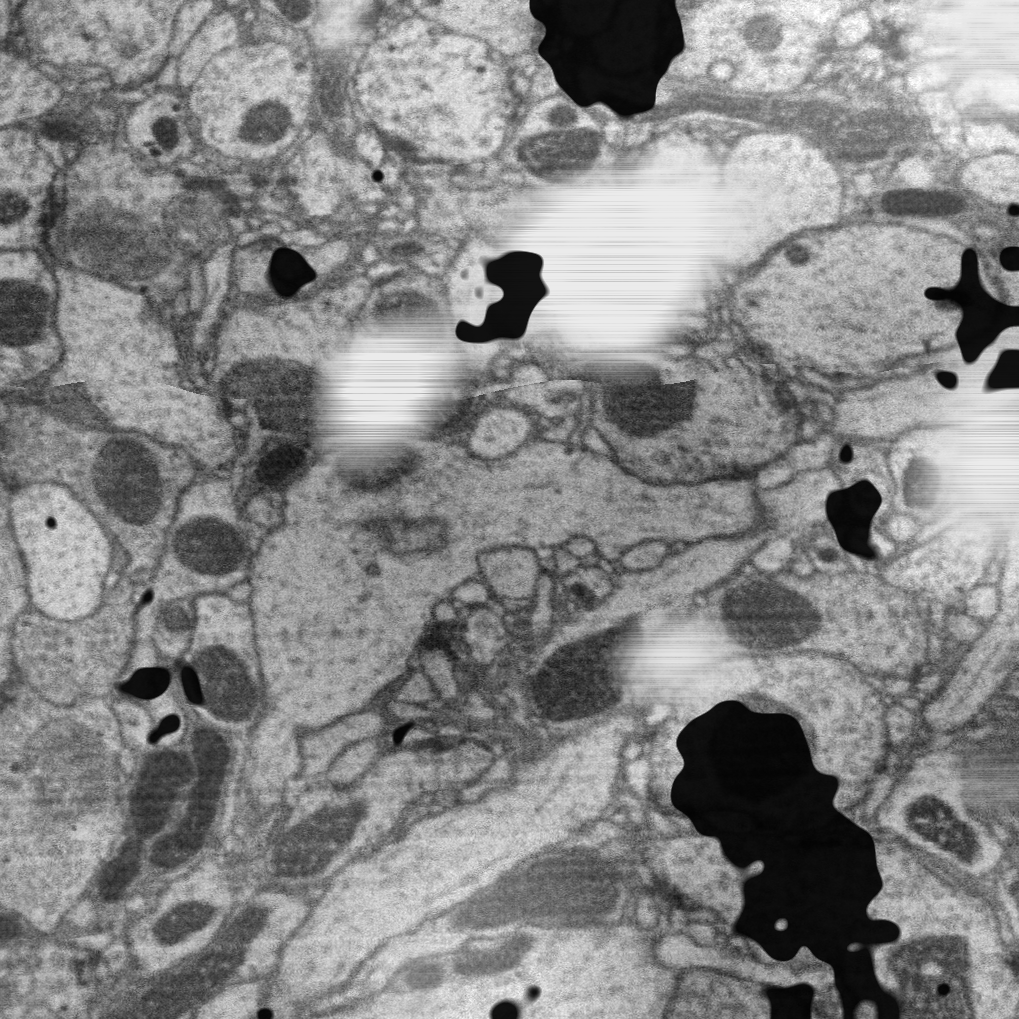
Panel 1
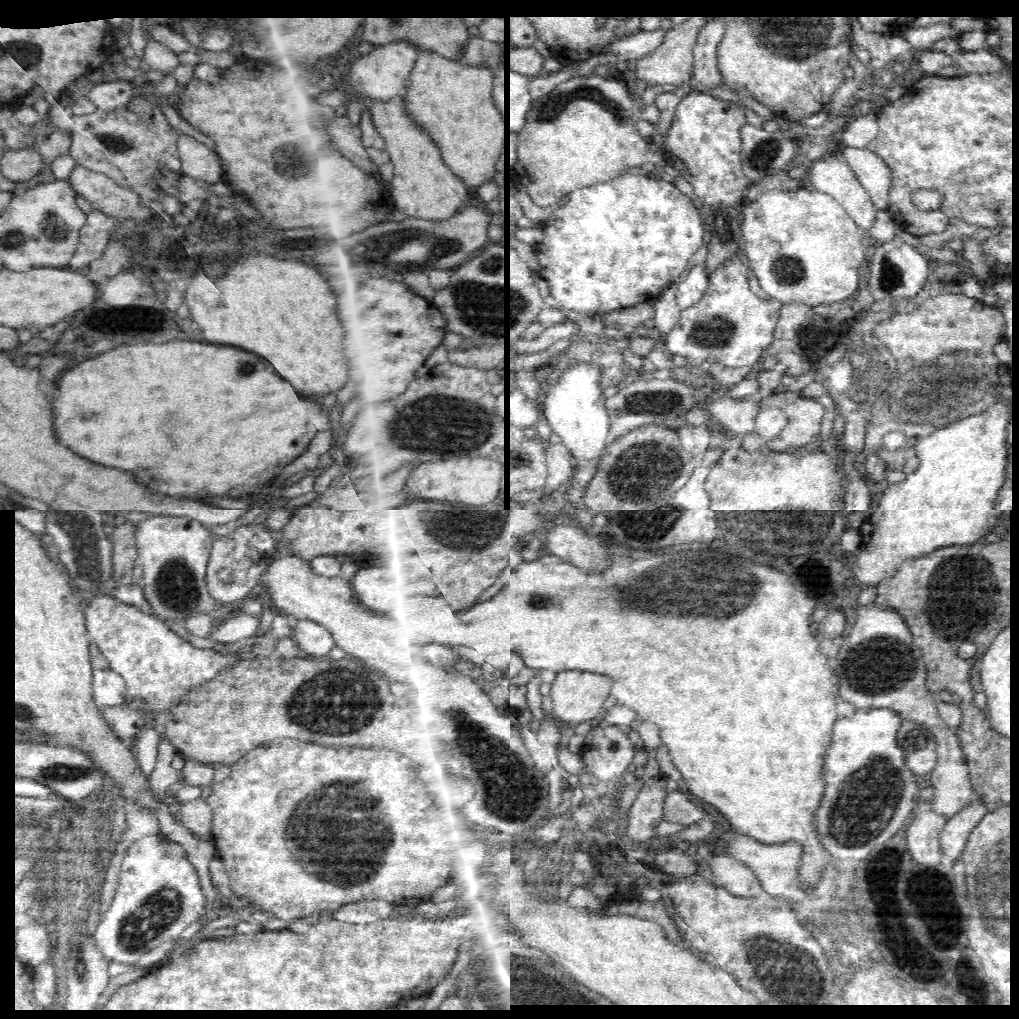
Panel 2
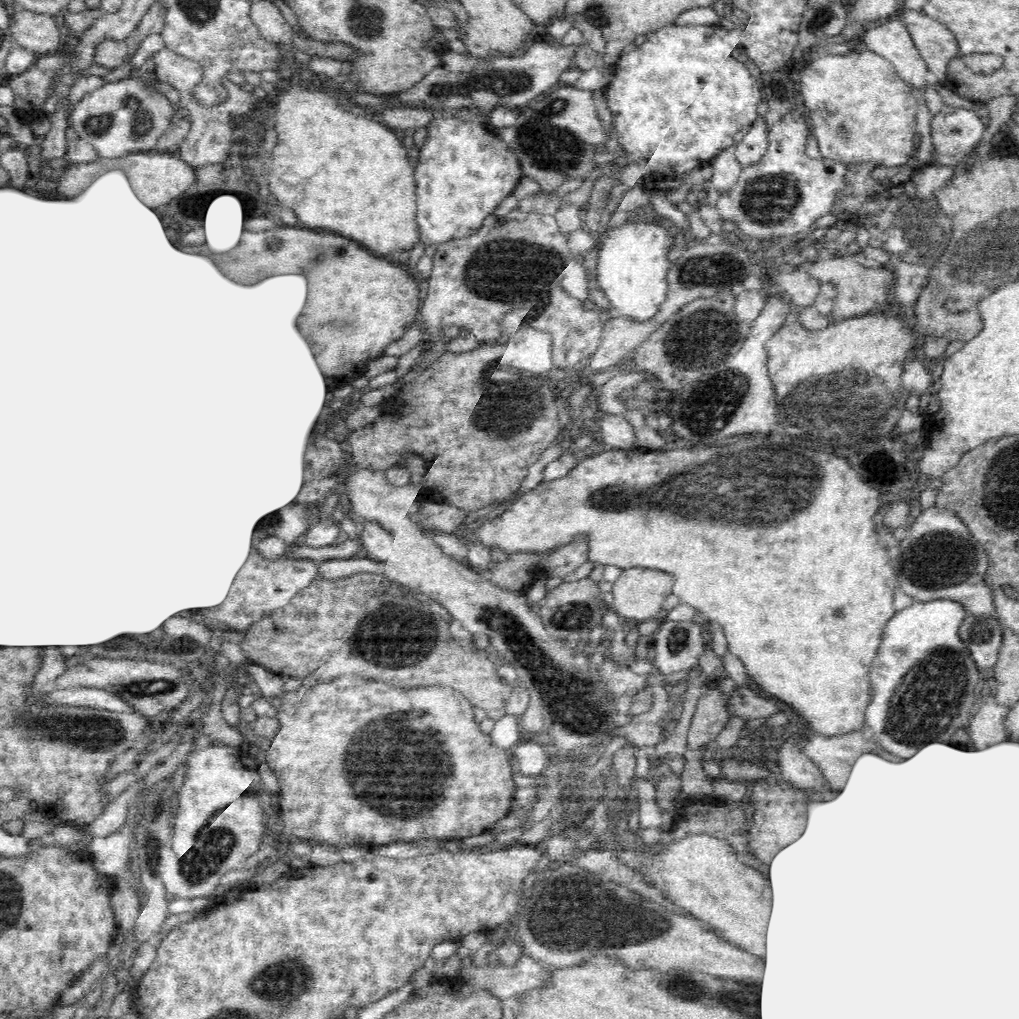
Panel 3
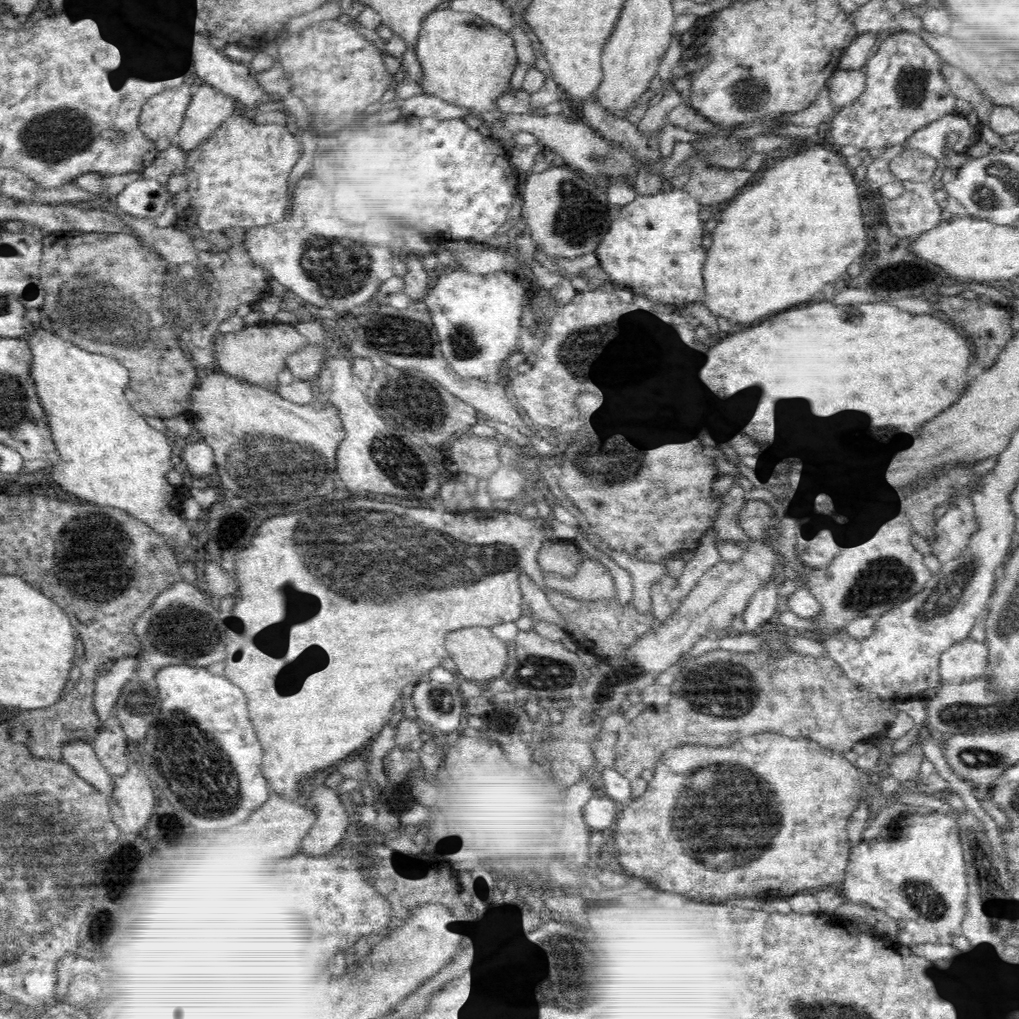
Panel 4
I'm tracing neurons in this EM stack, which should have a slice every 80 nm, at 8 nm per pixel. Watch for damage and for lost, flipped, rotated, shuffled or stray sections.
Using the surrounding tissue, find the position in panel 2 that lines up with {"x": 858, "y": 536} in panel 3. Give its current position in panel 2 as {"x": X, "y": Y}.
{"x": 797, "y": 642}

